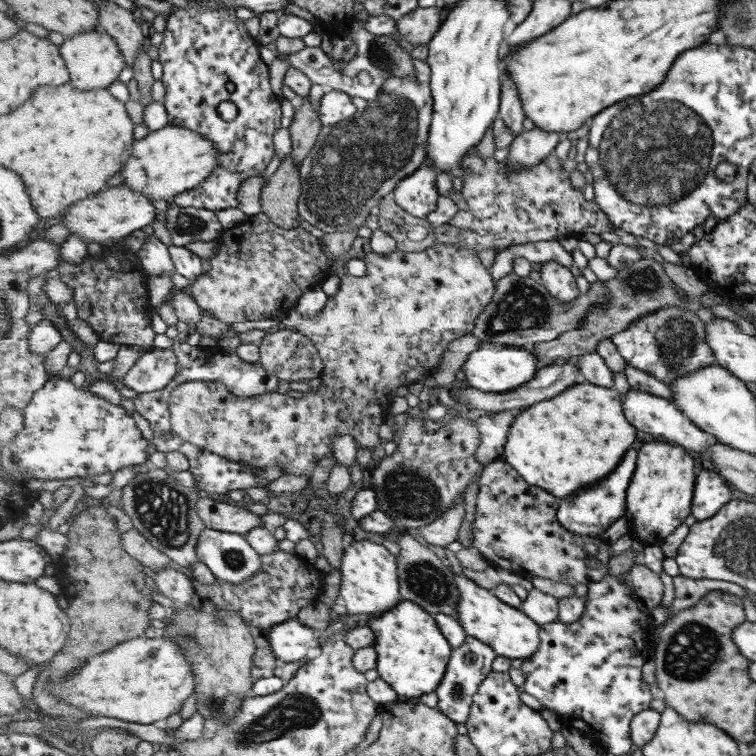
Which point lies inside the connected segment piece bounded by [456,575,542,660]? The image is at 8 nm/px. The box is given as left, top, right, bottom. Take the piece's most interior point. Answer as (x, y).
(507, 629)

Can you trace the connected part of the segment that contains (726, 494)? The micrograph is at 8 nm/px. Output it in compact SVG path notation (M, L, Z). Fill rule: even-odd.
M716 470L699 471L692 502L692 515L699 521L715 516L733 498L733 488Z

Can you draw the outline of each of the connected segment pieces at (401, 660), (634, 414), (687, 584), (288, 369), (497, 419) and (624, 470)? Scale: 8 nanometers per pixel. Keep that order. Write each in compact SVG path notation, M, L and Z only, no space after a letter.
M404 599L395 609L371 618L368 627L376 634L373 644L379 655L376 669L380 678L388 683L399 697L418 700L423 694L437 692L453 648L441 632L434 615L416 602Z
M631 388L623 395L625 415L629 422L643 433L653 435L655 439L662 439L688 449L690 452L697 452L699 455L707 454L717 444L717 438L713 434L703 431L693 420L689 419L685 412L668 398L660 397L650 392L635 390Z
M681 574L673 577L674 599L672 600L672 612L668 620L673 615L678 615L682 610L695 606L706 594L714 590L732 592L741 596L743 591L741 586L737 586L729 581L718 581L713 579L692 579Z
M284 328L267 333L260 344L260 364L278 379L292 381L306 381L322 375L324 360L316 344L301 331Z
M513 412L497 414L483 413L483 418L475 420L475 427L481 433L481 446L477 450L479 463L491 464L502 459L509 433L517 416Z
M631 449L628 454L625 454L625 462L621 462L621 466L617 466L617 470L609 474L605 482L595 482L593 488L583 490L583 494L571 494L563 498L558 510L561 524L573 534L599 537L613 522L626 516L629 486L632 485L633 474L636 474L637 462L638 450Z

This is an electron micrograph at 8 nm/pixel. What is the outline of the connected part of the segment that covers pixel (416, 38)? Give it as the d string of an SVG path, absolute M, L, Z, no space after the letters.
M437 4L431 8L417 8L397 21L397 32L410 47L428 45L445 19L446 7Z

